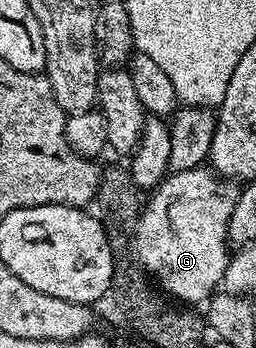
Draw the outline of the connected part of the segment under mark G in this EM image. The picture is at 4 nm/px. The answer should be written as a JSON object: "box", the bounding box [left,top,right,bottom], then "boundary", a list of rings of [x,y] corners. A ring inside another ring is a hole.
{"box":[133,167,239,306],"boundary":[[[207,167],[189,171],[168,172],[151,194],[146,198],[135,228],[133,252],[142,268],[153,278],[156,286],[168,298],[188,306],[206,302],[222,286],[225,267],[229,260],[229,217],[239,198],[239,189],[228,178]]]}

